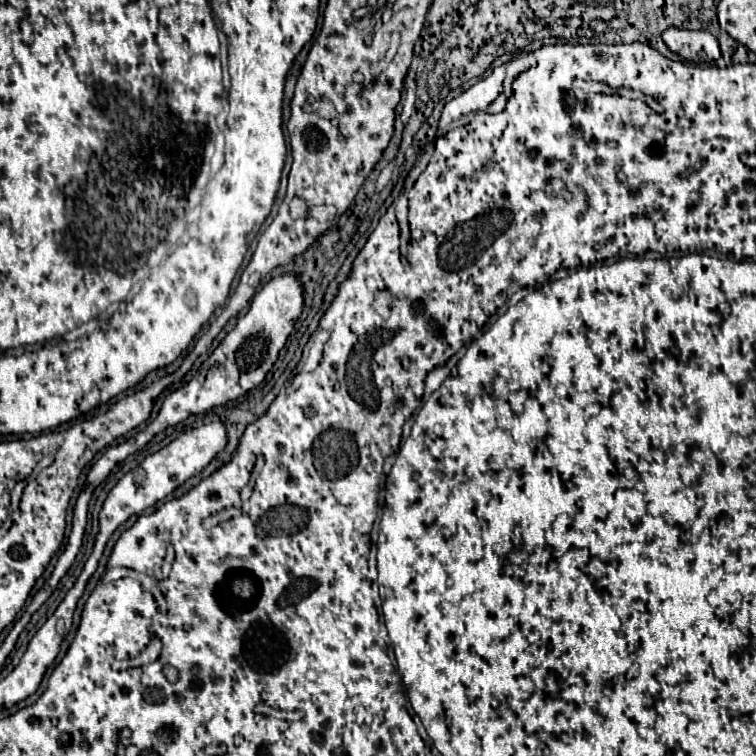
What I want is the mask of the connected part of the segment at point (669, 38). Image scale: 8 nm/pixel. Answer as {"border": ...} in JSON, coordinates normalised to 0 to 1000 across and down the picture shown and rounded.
{"border":[[[884,37],[876,42],[876,53],[881,61],[915,82],[942,82],[952,77],[950,53],[937,40],[902,40]]]}

